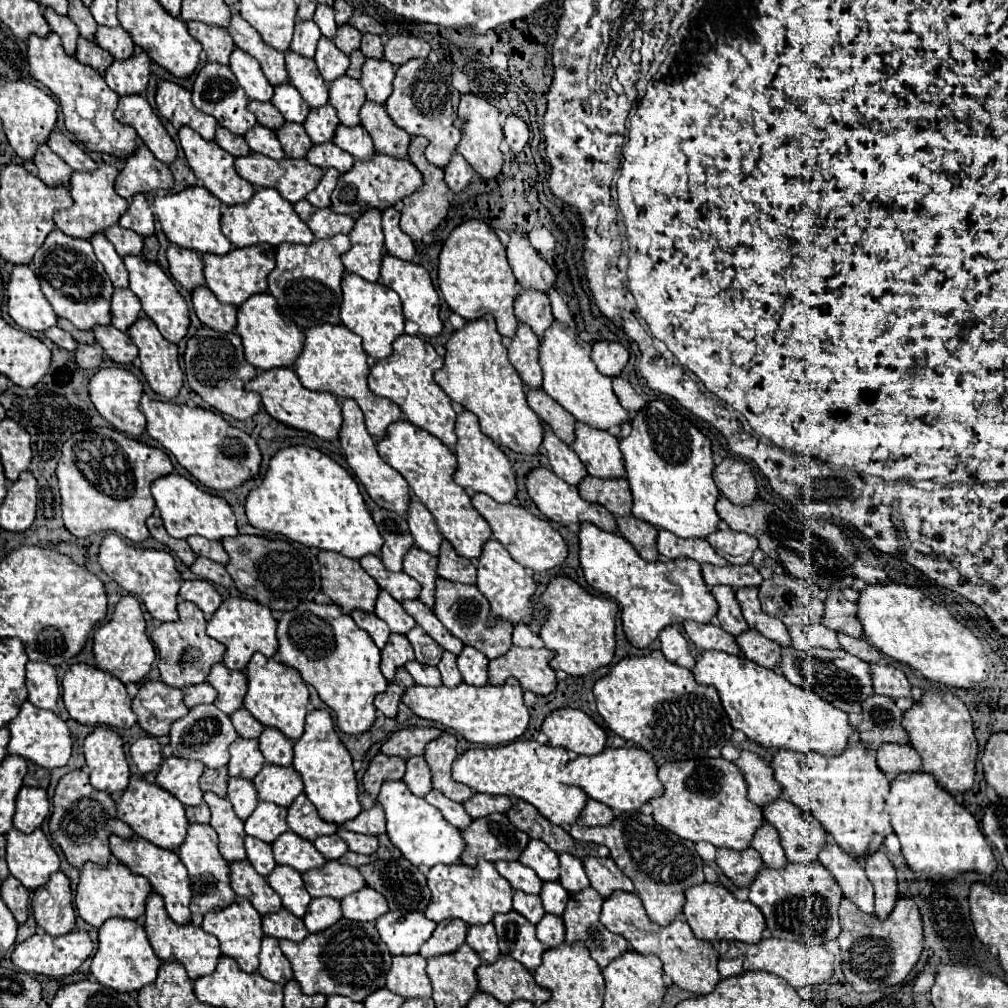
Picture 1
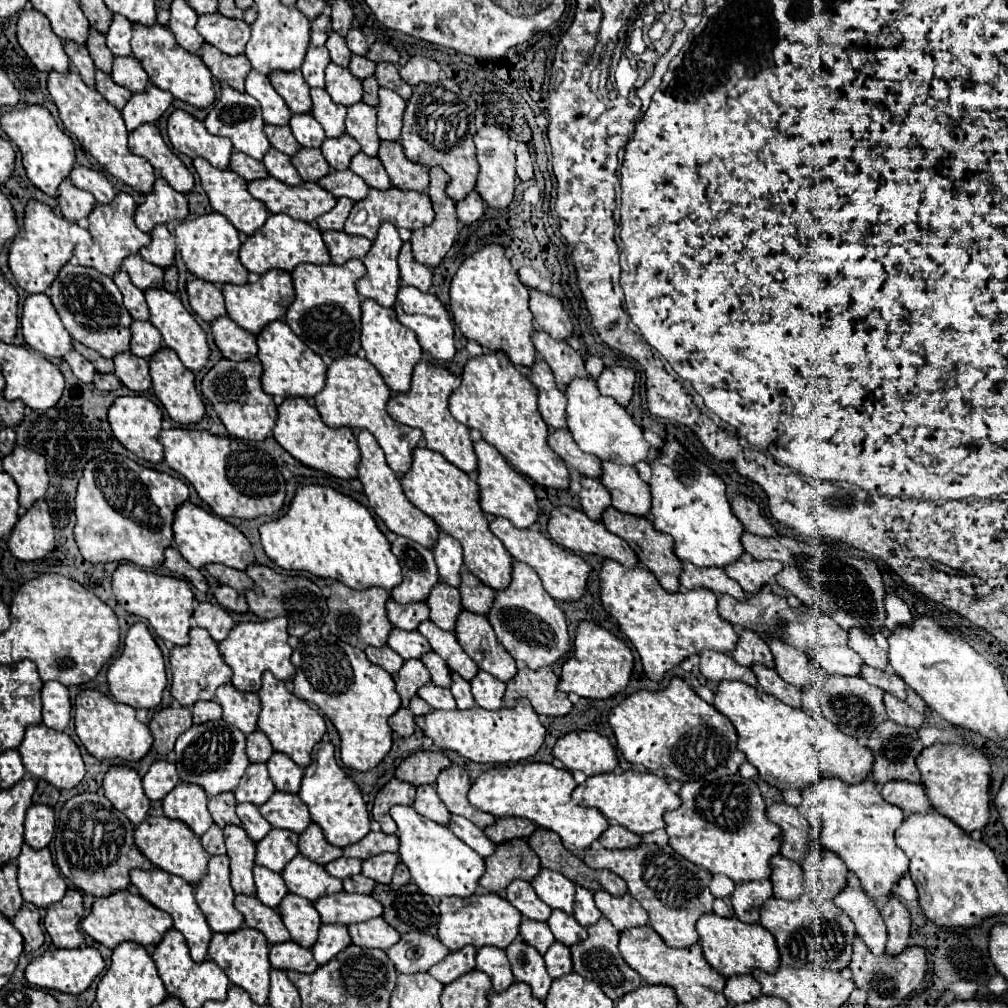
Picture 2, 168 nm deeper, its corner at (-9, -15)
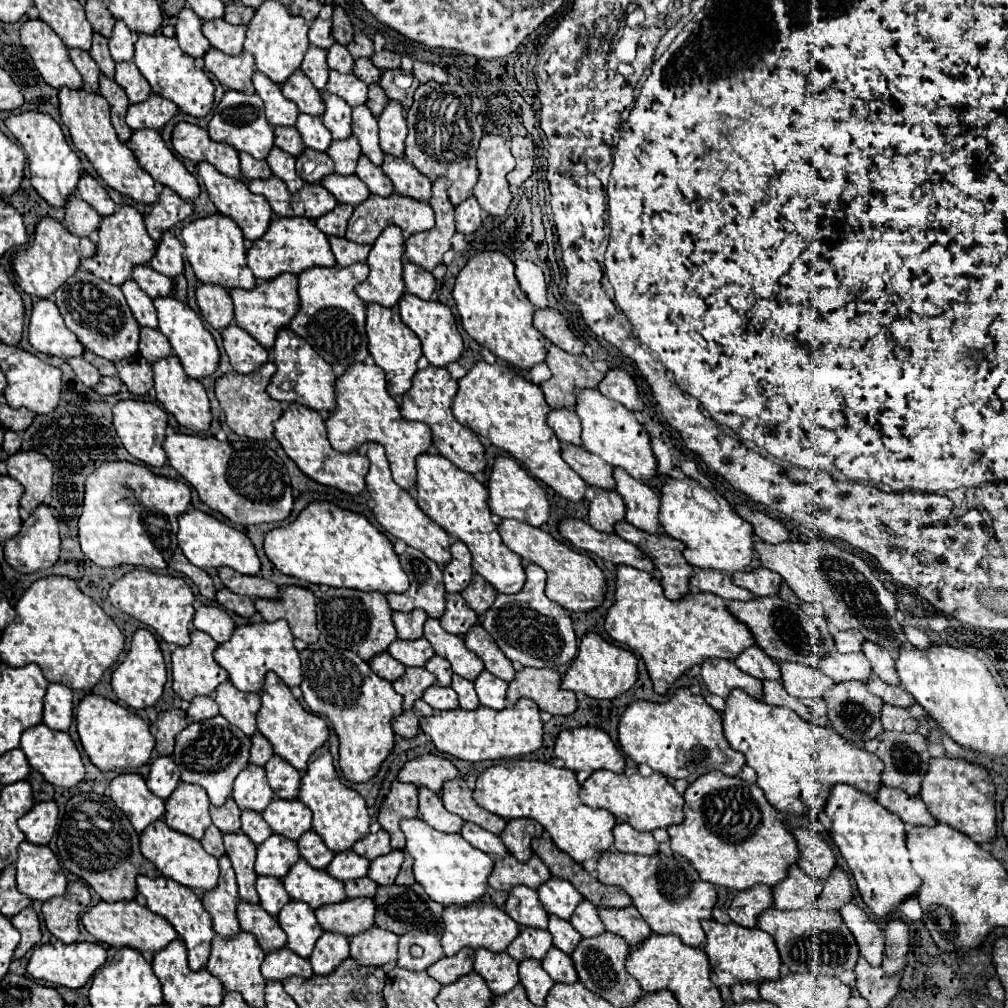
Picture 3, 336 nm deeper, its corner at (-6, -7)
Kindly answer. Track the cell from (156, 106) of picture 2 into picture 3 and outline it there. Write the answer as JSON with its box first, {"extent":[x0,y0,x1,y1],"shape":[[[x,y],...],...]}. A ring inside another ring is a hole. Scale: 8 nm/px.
{"extent":[126,94,176,130],"shape":[[[150,94],[148,100],[140,104],[130,104],[128,114],[126,114],[126,124],[136,130],[136,128],[154,128],[160,130],[176,112],[176,104],[160,94]]]}

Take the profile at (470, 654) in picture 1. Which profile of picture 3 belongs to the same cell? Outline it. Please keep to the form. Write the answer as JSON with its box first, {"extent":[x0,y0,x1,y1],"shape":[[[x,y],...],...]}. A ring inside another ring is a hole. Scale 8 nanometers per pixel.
{"extent":[474,670,508,710],"shape":[[[482,670],[480,676],[474,680],[476,686],[476,694],[480,698],[482,706],[494,708],[494,710],[502,710],[506,706],[506,688],[508,682],[492,676],[490,672]]]}

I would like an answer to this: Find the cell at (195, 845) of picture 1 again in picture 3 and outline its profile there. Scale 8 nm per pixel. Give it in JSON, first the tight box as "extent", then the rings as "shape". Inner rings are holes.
{"extent":[202,854,240,936],"shape":[[[226,854],[218,858],[218,864],[220,864],[218,884],[210,892],[202,894],[202,904],[214,922],[214,932],[222,936],[234,936],[240,932],[240,924],[236,918],[236,904],[240,900],[236,892],[236,876]]]}

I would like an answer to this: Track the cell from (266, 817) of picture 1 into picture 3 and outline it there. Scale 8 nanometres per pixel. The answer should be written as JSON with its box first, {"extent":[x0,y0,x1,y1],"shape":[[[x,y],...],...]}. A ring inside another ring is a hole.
{"extent":[256,834,300,878],"shape":[[[272,834],[264,844],[256,848],[256,872],[282,878],[298,858],[300,852],[294,840]]]}

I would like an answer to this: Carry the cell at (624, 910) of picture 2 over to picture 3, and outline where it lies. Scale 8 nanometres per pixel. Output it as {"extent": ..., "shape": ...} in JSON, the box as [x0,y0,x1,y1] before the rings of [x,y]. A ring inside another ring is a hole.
{"extent":[598,904,652,946],"shape":[[[630,904],[626,908],[600,906],[598,914],[600,914],[606,930],[622,936],[630,946],[640,944],[644,938],[648,938],[652,934],[652,930],[648,928],[646,920],[640,916],[640,912],[634,904]]]}

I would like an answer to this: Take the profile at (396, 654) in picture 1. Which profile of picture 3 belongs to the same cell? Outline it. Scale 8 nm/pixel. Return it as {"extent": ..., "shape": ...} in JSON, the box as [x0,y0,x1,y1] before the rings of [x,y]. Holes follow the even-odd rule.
{"extent":[394,666,436,710],"shape":[[[408,666],[404,676],[394,682],[394,690],[404,698],[404,710],[412,708],[414,700],[418,700],[422,696],[422,692],[428,686],[432,686],[434,682],[436,682],[436,678],[426,668]]]}

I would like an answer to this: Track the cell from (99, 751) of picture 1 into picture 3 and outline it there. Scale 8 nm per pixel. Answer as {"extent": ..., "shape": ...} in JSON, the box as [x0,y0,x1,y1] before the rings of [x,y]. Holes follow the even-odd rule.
{"extent":[110,774,164,832],"shape":[[[120,774],[110,782],[110,798],[128,816],[136,832],[164,816],[164,800],[156,798],[140,774]]]}

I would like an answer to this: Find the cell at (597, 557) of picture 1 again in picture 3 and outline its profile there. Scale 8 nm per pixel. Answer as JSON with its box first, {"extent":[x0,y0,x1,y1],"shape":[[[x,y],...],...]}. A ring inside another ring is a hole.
{"extent":[606,566,754,694],"shape":[[[616,566],[616,592],[614,604],[606,614],[606,632],[642,656],[658,694],[666,694],[674,680],[692,664],[700,664],[706,658],[732,660],[754,644],[750,630],[728,612],[726,600],[720,600],[720,596],[688,592],[682,600],[668,600],[654,574],[632,566]]]}

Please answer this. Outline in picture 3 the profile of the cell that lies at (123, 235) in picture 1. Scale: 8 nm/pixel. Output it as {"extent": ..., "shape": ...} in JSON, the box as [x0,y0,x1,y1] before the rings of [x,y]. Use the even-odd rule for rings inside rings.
{"extent":[132,264,172,298],"shape":[[[138,264],[132,270],[132,278],[138,282],[138,286],[146,294],[150,294],[150,298],[172,294],[172,280],[168,276],[162,276],[160,272],[152,270],[148,264]]]}

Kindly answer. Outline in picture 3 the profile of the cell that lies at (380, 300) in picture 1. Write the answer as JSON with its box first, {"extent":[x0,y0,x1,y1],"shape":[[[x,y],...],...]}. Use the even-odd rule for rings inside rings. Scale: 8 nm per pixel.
{"extent":[366,304,422,396],"shape":[[[380,304],[366,306],[366,334],[368,334],[368,352],[374,362],[386,372],[386,386],[392,396],[402,396],[412,384],[412,376],[418,370],[416,362],[422,356],[422,346],[418,336],[400,320],[396,308],[384,308]]]}

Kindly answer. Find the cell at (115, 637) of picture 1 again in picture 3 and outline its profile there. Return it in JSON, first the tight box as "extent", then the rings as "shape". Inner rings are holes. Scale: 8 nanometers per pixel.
{"extent":[112,628,166,710],"shape":[[[138,628],[132,636],[132,646],[130,646],[126,658],[112,672],[112,690],[122,702],[126,702],[130,708],[138,710],[138,708],[154,706],[156,700],[162,696],[164,684],[166,684],[166,668],[164,668],[162,650],[150,630]]]}

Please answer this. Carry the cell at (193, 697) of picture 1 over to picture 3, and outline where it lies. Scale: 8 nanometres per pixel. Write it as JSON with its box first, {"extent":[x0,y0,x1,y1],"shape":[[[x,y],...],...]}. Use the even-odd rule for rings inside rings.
{"extent":[186,696,218,722],"shape":[[[196,696],[190,702],[190,708],[186,710],[186,714],[188,714],[190,722],[208,720],[208,718],[212,718],[212,716],[218,714],[218,704],[210,696]]]}

